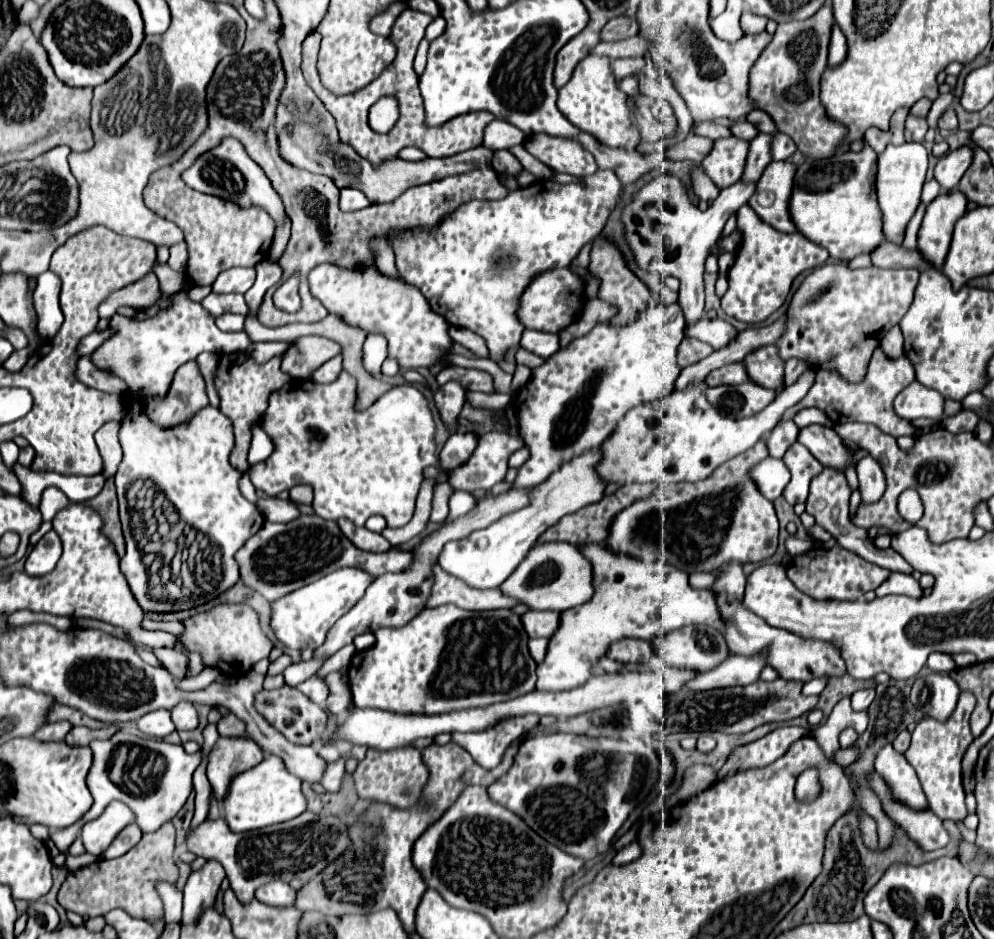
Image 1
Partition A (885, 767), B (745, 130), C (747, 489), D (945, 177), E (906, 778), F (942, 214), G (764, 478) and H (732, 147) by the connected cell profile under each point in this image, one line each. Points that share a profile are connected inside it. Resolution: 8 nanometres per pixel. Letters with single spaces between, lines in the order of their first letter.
A E
B
C
D
F
G
H

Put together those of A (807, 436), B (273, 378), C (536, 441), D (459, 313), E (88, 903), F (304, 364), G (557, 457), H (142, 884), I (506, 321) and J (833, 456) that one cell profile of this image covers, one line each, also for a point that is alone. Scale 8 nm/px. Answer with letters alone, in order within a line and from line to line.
A J
B
C G
D I
E H
F

